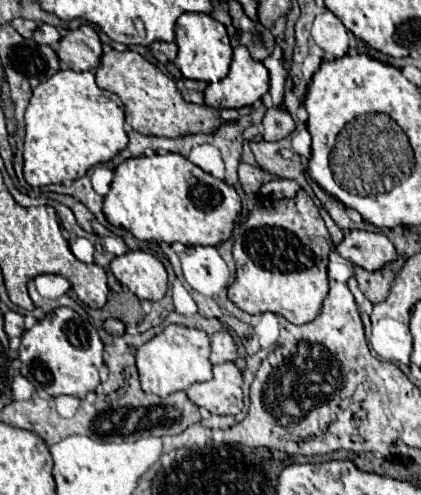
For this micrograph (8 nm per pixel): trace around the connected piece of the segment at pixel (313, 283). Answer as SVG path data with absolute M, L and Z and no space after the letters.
M299 190L295 198L269 200L263 198L251 210L247 222L243 222L233 234L233 258L237 264L235 282L229 286L229 300L247 314L273 312L285 316L291 324L307 324L315 320L321 304L327 296L327 256L331 250L329 232L325 222L305 190Z

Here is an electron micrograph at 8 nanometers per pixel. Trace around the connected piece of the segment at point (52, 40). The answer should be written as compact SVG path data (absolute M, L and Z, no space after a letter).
M41 24L41 26L35 30L33 40L35 40L37 44L47 44L47 46L51 46L51 44L57 44L57 42L61 40L61 34L57 32L57 28L55 28L55 26Z

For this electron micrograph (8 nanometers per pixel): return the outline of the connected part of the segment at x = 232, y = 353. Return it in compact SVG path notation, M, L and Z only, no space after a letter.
M221 330L211 336L211 364L233 362L237 358L237 346L227 330Z

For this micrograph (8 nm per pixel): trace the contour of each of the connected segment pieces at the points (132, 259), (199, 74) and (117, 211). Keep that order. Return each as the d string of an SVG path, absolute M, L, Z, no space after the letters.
M127 252L111 260L111 272L139 300L161 300L167 292L165 266L149 252Z
M185 12L179 16L175 24L175 44L179 48L175 66L183 74L183 78L189 80L203 80L203 82L219 82L227 76L229 64L231 64L231 44L227 30L221 22L213 20L209 14L197 14L197 12Z
M155 154L129 158L115 168L111 192L105 196L103 214L119 228L129 230L139 240L181 242L185 246L219 246L231 238L241 200L229 184L203 172L179 154Z

